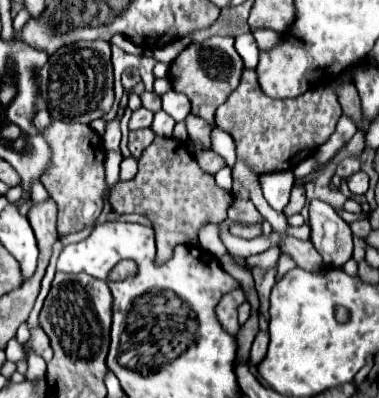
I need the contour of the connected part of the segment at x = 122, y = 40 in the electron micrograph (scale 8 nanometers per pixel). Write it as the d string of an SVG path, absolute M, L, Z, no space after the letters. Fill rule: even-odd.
M116 33L114 37L112 37L112 45L116 45L116 47L120 47L122 51L126 51L126 53L132 53L132 55L142 55L142 49L138 47L138 45L134 45L126 35L122 35L122 33Z

